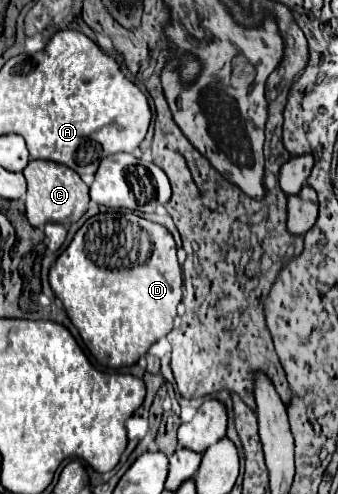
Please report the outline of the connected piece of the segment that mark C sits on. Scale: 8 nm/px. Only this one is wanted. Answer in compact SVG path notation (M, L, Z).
M29 161L29 165L23 169L23 175L27 179L25 215L33 227L43 229L45 223L63 223L65 227L69 227L71 223L79 221L79 217L87 211L89 187L67 165L59 165L53 161Z

